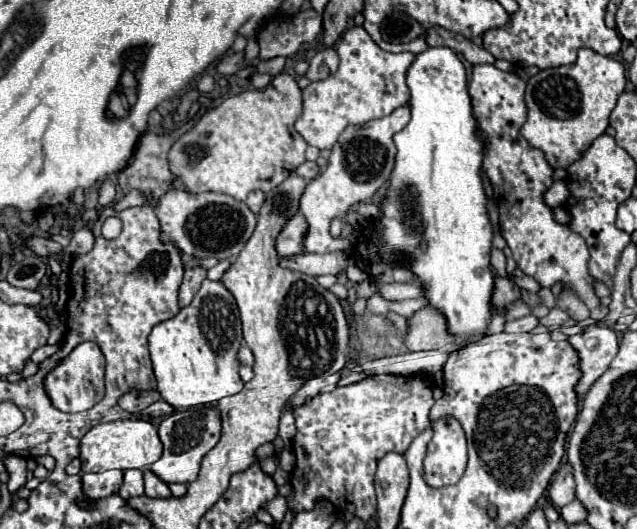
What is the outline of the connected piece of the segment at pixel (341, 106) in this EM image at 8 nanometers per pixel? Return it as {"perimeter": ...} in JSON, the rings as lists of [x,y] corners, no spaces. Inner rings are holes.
{"perimeter":[[[364,27],[346,29],[338,43],[340,67],[328,79],[312,81],[304,91],[304,111],[296,121],[296,131],[308,145],[332,149],[348,125],[364,125],[366,121],[386,117],[408,103],[408,85],[404,75],[414,61],[412,53],[388,53],[380,49]]]}

